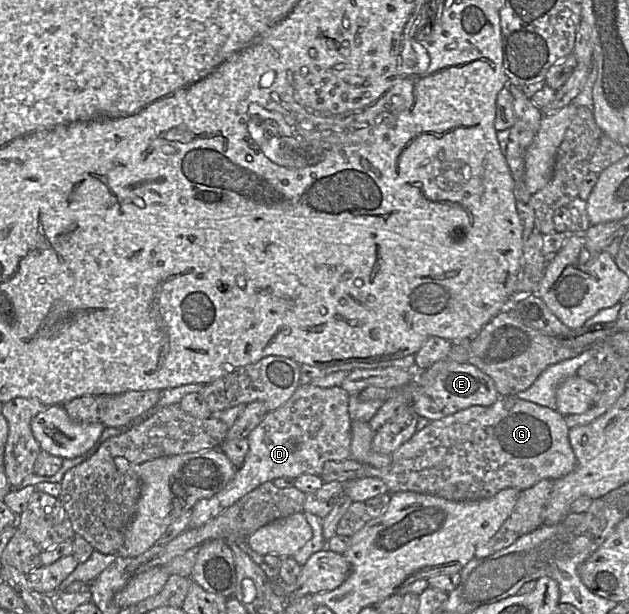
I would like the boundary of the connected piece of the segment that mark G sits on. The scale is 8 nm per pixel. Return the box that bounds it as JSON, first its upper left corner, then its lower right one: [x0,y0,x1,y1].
[319,395,576,501]

